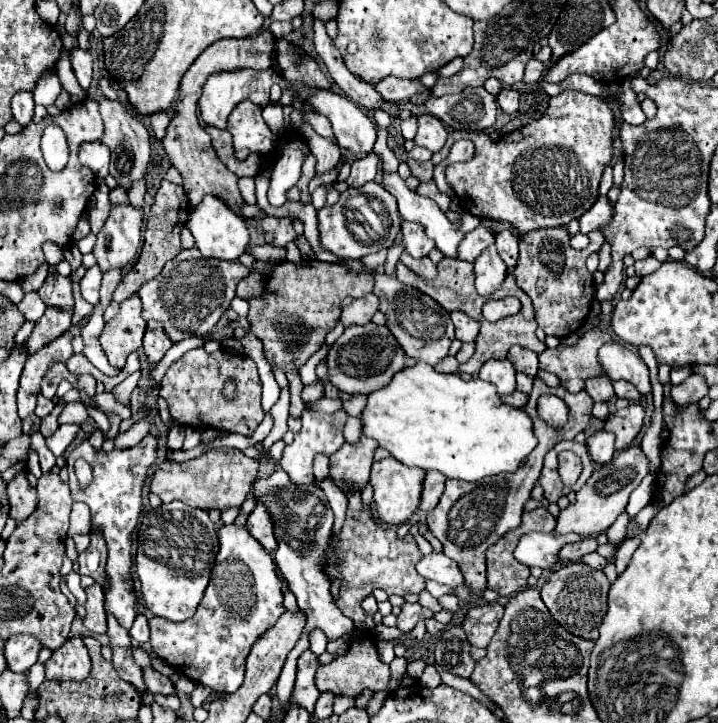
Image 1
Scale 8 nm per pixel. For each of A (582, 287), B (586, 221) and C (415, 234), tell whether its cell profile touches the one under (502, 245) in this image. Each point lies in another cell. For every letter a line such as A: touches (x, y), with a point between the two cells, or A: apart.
A: touches (518, 255)
B: apart
C: apart

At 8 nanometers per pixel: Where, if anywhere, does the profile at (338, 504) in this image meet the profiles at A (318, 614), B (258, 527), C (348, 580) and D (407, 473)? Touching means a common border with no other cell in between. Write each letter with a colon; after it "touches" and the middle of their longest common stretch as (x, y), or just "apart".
A: touches (328, 506)
B: apart
C: touches (345, 519)
D: apart

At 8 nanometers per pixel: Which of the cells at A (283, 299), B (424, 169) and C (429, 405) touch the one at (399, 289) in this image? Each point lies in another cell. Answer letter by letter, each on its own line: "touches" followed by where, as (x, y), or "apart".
A: touches (373, 280)
B: apart
C: touches (426, 362)

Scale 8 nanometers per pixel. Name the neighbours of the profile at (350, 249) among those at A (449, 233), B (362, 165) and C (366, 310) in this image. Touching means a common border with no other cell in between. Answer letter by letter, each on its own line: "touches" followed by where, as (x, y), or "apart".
A: touches (393, 197)
B: touches (362, 185)
C: apart

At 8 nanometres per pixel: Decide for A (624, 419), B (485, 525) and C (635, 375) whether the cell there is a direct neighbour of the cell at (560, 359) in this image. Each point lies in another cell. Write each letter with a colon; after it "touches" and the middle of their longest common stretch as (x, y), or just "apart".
A: apart
B: touches (569, 390)
C: touches (598, 357)

